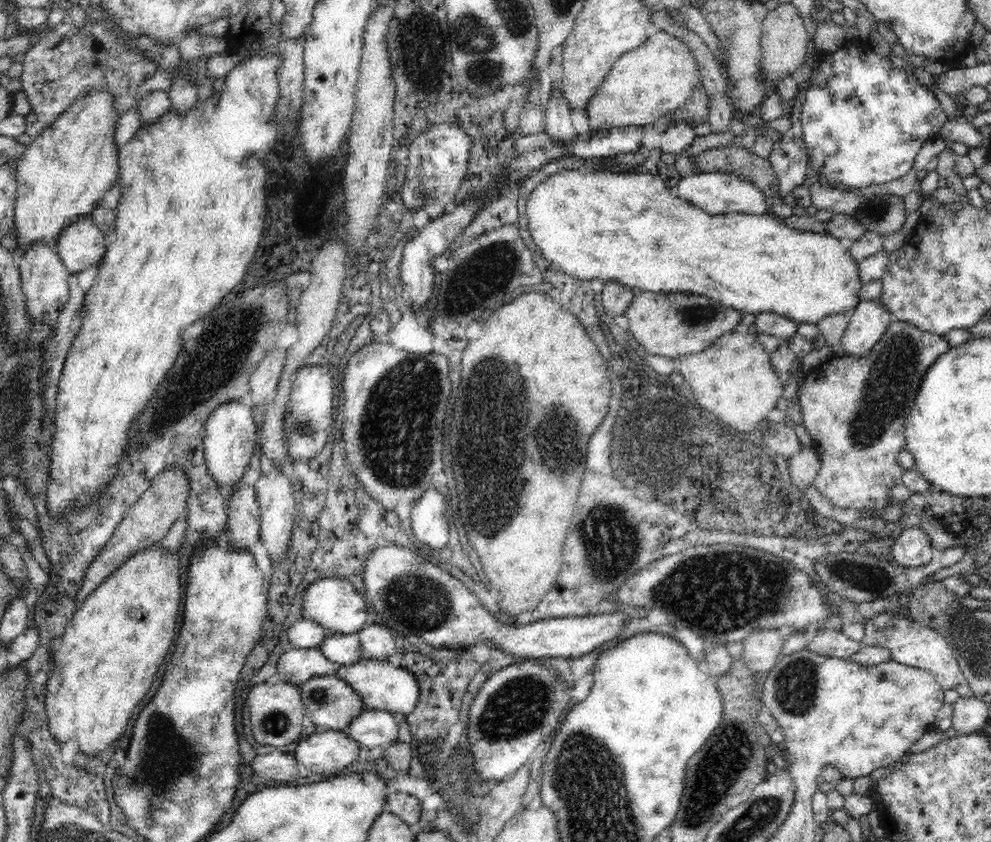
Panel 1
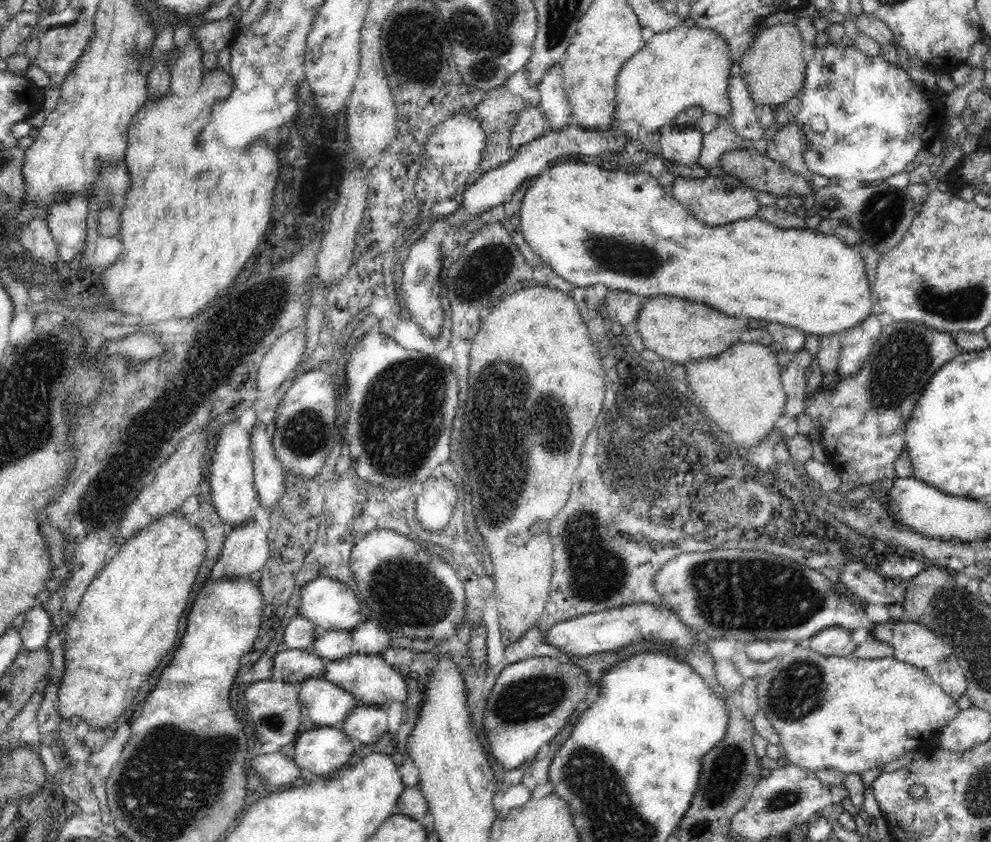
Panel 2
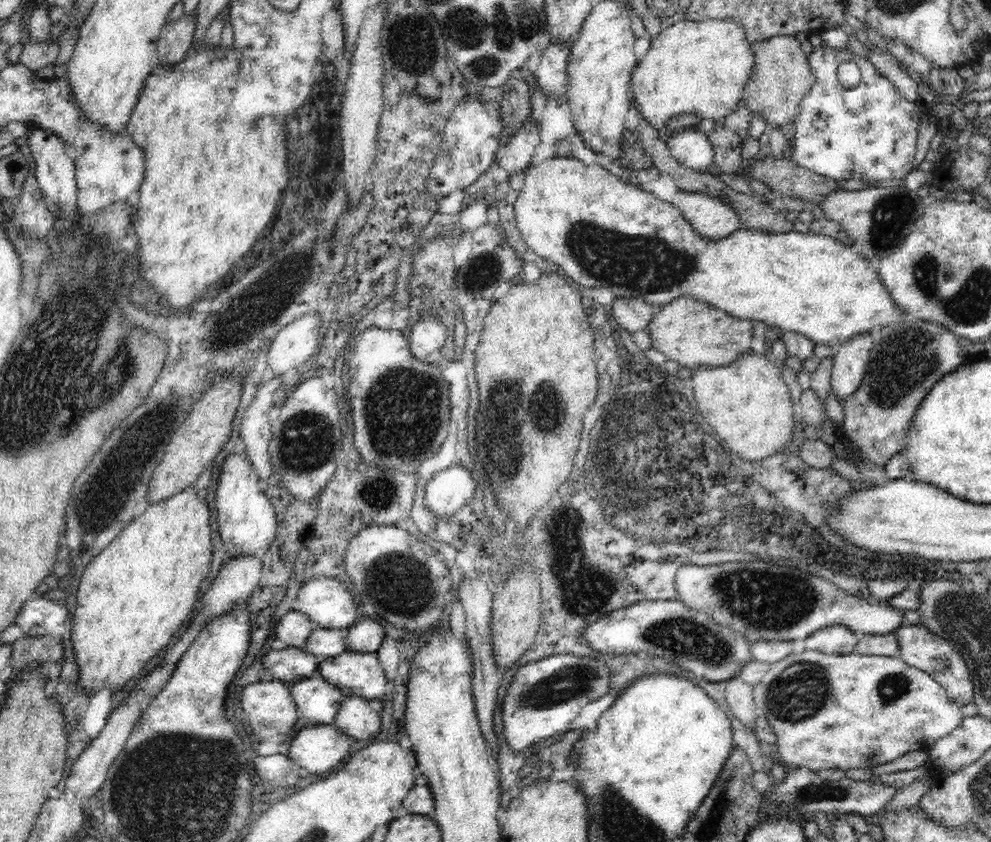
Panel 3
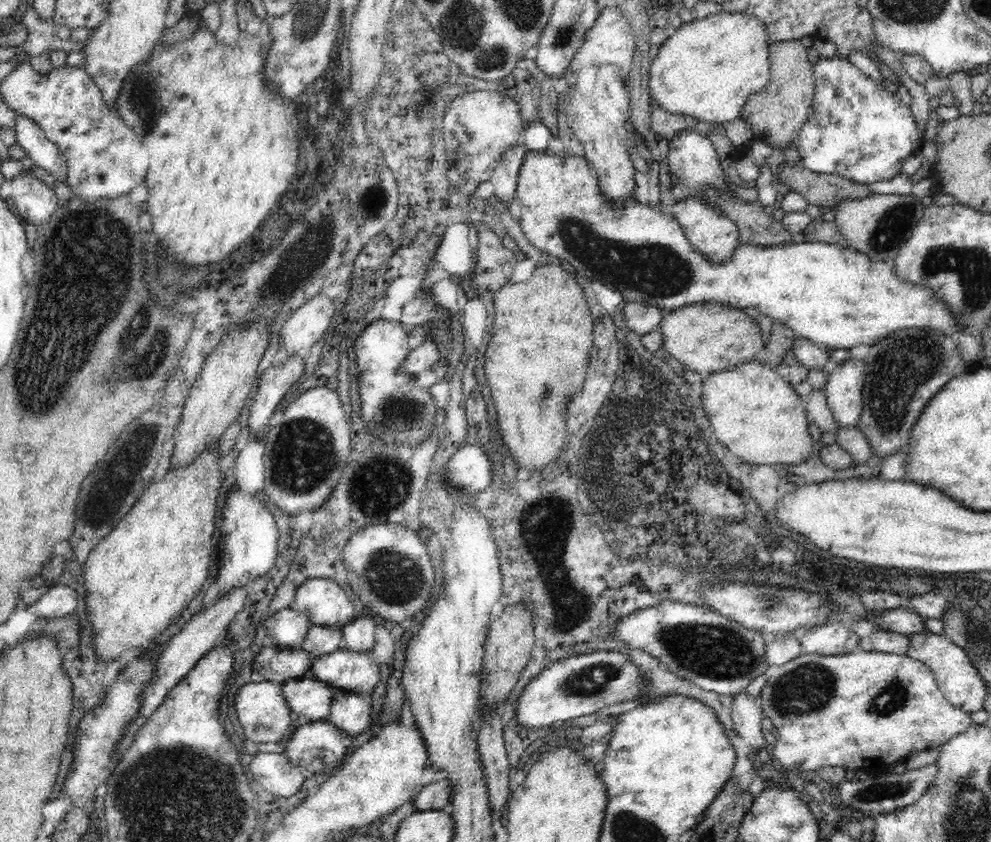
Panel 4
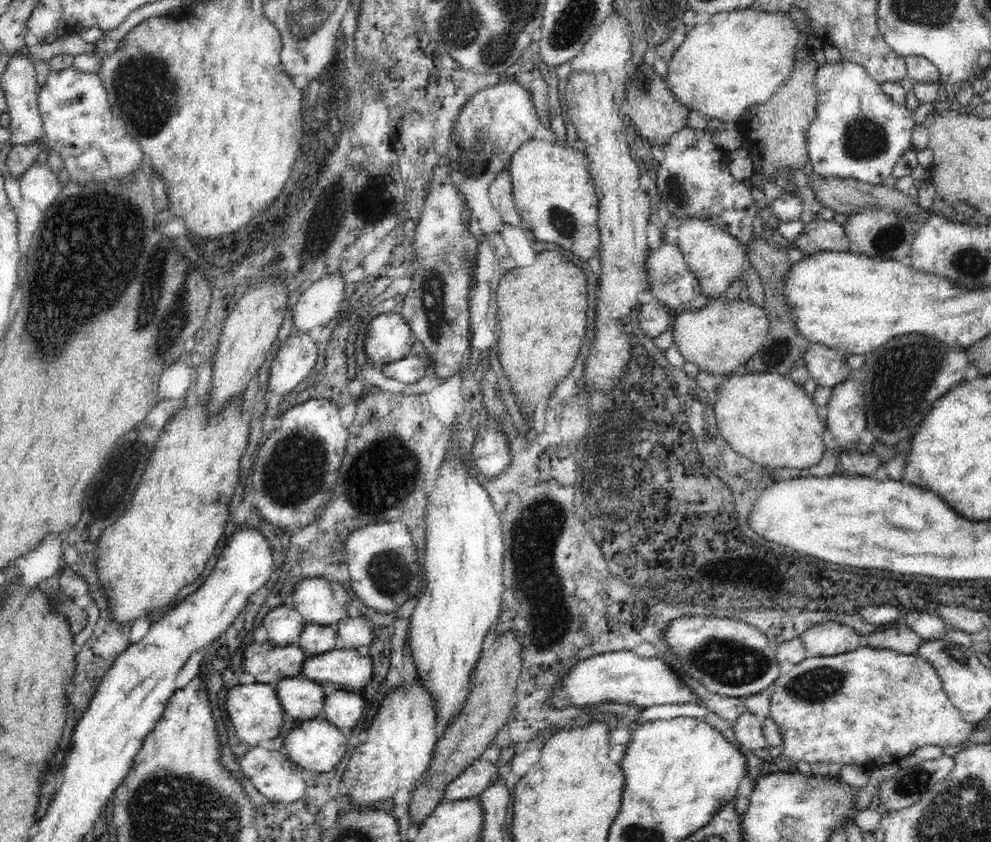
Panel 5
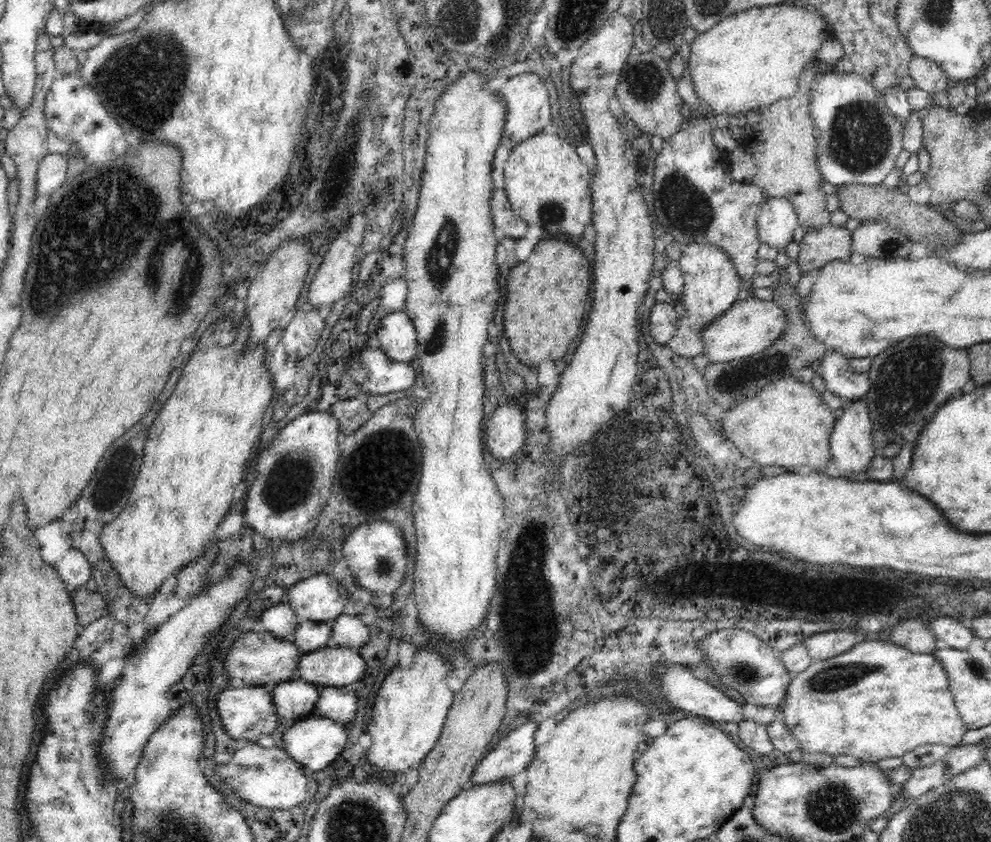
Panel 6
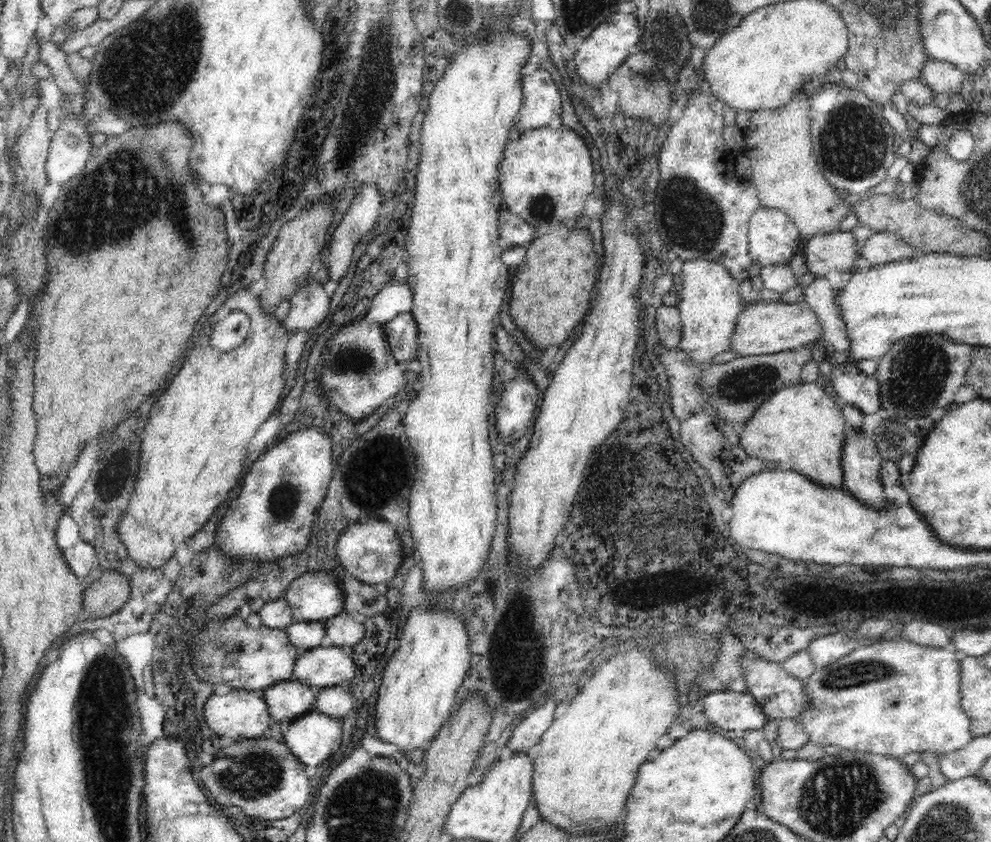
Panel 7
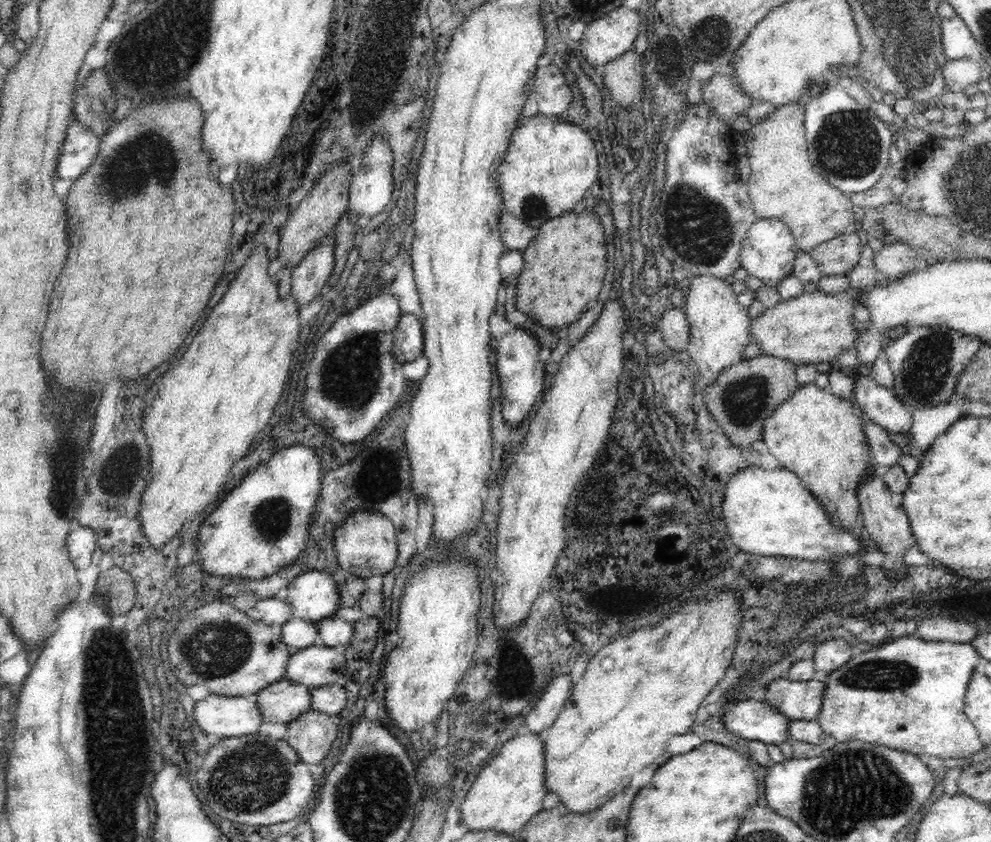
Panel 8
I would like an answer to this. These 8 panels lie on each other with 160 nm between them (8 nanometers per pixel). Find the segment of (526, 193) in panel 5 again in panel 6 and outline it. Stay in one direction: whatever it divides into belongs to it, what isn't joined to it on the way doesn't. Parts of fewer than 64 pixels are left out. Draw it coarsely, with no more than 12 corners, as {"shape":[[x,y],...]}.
{"shape":[[540,133],[504,164],[512,210],[548,236],[593,222],[572,139]]}

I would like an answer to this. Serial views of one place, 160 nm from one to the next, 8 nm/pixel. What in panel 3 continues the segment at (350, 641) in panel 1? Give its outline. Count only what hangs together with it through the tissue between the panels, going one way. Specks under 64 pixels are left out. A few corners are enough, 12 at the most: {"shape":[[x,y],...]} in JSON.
{"shape":[[316,628],[303,649],[320,660],[346,651],[348,629]]}

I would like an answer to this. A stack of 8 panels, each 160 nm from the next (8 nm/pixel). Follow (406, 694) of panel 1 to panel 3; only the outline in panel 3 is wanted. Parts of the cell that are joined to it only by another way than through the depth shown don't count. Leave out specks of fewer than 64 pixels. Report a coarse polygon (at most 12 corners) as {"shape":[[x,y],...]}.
{"shape":[[344,651],[320,660],[328,684],[383,700],[392,681],[376,653]]}

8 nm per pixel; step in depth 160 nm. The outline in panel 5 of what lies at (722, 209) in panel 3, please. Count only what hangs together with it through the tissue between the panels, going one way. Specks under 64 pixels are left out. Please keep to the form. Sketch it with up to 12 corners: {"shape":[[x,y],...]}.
{"shape":[[688,217],[678,247],[712,301],[739,280],[747,250],[720,227]]}

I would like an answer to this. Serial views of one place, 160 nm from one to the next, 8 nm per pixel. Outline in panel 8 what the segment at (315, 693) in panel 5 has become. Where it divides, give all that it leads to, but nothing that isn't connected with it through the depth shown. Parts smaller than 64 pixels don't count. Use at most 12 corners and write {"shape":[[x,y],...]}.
{"shape":[[284,678],[257,694],[264,722],[311,710],[311,689]]}

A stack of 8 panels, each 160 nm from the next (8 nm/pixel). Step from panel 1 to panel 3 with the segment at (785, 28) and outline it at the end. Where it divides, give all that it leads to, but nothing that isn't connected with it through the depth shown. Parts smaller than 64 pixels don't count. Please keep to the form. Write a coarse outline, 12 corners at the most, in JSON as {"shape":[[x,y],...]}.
{"shape":[[796,37],[751,43],[743,100],[791,124],[816,80]]}

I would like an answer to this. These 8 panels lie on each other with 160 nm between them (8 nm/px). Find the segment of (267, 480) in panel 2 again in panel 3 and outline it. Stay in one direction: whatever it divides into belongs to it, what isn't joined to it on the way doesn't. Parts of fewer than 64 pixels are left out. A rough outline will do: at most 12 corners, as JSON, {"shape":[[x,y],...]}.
{"shape":[[272,378],[249,404],[239,432],[244,453],[262,480],[273,476],[268,450]]}

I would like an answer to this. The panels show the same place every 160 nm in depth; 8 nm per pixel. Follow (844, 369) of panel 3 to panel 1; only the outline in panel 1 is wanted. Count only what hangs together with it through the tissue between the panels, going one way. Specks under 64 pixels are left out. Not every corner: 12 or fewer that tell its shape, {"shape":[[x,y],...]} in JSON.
{"shape":[[881,300],[860,301],[841,338],[868,355],[894,320]]}

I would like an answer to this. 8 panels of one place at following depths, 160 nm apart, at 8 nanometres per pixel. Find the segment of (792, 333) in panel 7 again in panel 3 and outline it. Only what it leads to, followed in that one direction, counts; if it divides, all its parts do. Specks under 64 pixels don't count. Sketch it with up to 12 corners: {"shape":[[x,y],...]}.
{"shape":[[692,297],[657,308],[652,348],[682,367],[752,351],[752,321]]}

